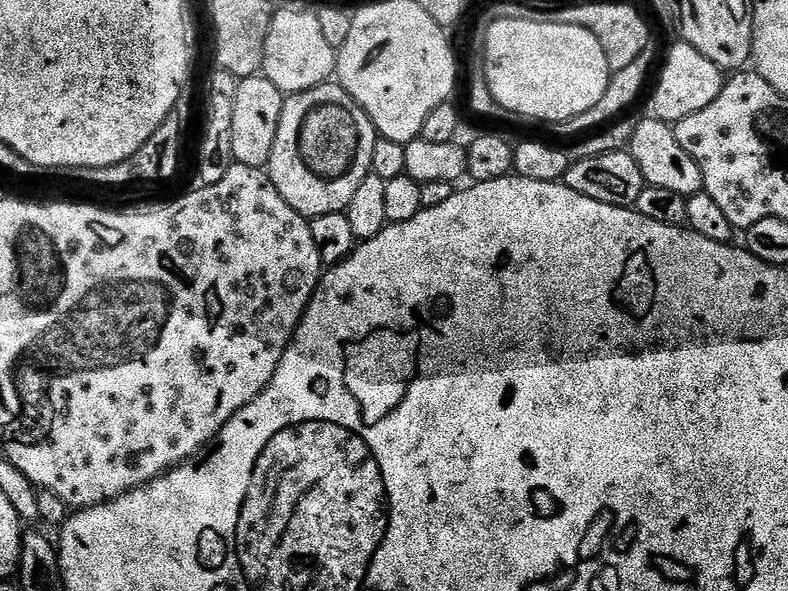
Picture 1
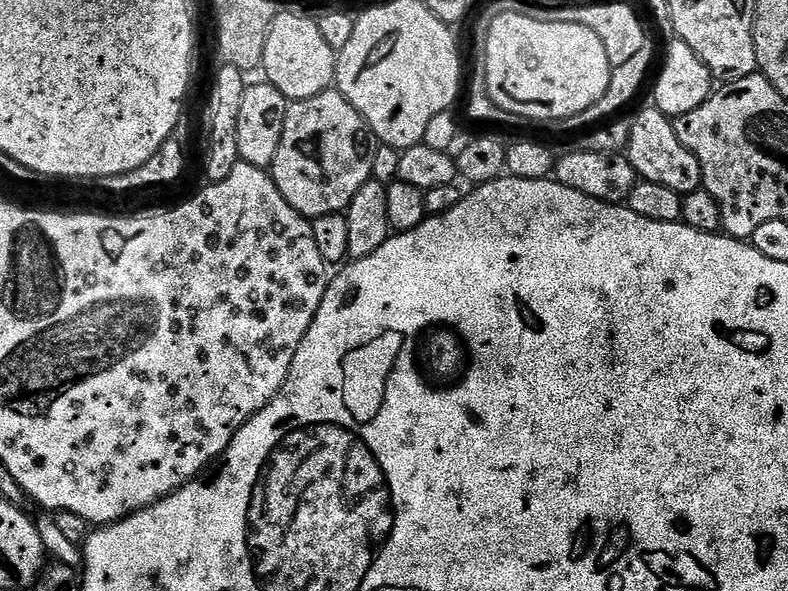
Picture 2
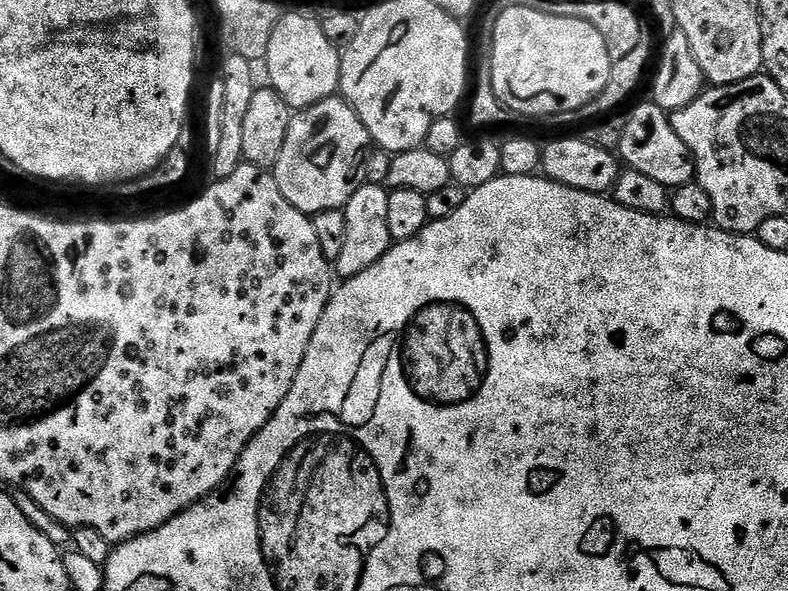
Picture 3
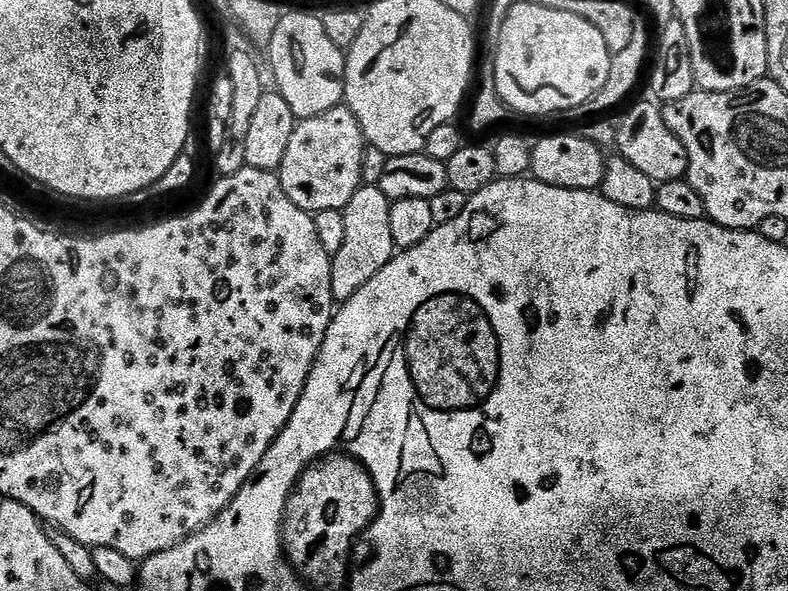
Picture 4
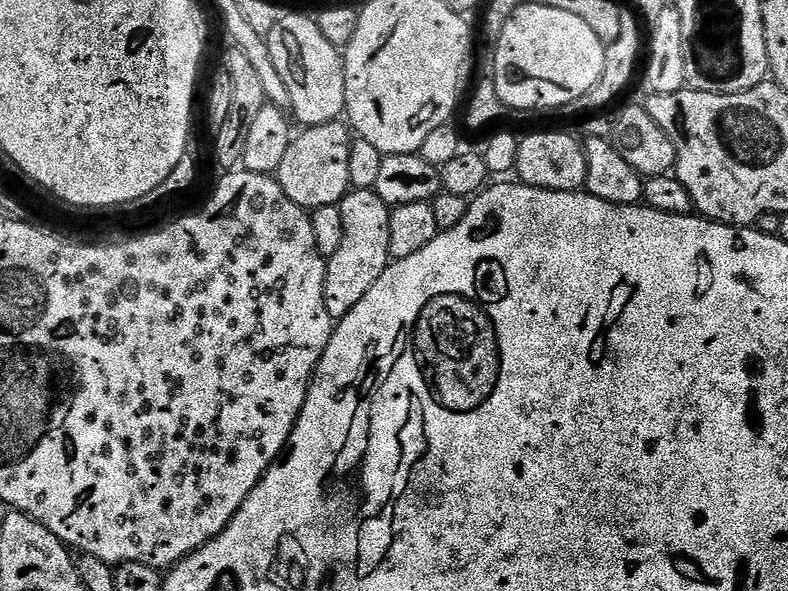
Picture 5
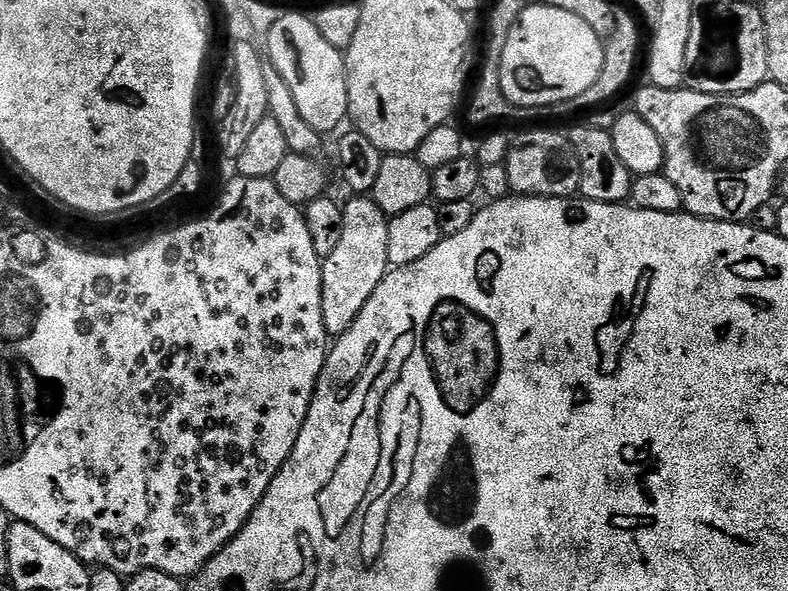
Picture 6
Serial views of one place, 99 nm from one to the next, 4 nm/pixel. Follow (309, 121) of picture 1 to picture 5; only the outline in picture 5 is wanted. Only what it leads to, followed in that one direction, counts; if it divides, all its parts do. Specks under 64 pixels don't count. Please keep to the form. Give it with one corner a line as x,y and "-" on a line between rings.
344,122
305,127
295,137
282,158
282,166
275,172
277,182
286,190
286,198
298,207
311,210
339,204
352,188
350,182
350,146
354,139
349,125

